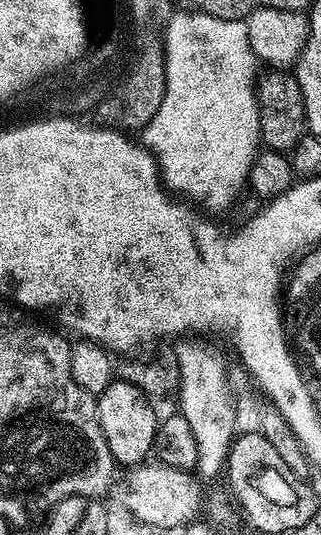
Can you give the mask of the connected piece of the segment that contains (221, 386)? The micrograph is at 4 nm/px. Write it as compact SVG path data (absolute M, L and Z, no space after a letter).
M191 343L176 348L179 361L179 389L175 396L181 402L179 414L187 417L191 433L195 433L197 466L195 478L198 484L213 483L223 475L225 458L229 455L237 428L238 404L229 396L229 383L225 380L225 363L219 356Z

